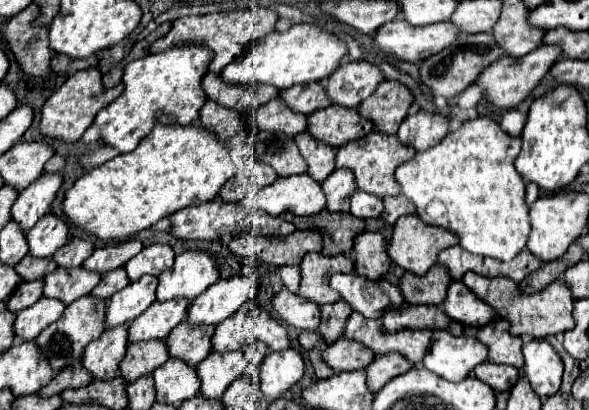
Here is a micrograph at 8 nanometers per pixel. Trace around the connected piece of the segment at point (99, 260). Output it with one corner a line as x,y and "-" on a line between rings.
127,240
121,244
113,244
113,246
105,246
105,248
97,248
85,262
83,268
89,272
99,272
99,274
107,274
115,268
125,266
127,260
131,260
135,254
141,252
141,242
139,240

